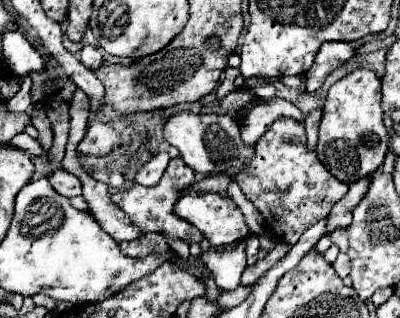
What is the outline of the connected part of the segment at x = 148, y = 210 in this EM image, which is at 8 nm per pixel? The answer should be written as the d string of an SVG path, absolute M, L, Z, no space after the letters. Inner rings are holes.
M176 157L176 159L170 159L168 169L164 171L164 175L156 187L142 187L138 183L134 183L134 185L126 187L124 191L114 193L112 201L128 215L128 219L132 219L132 225L136 225L140 233L158 231L158 233L168 235L168 237L180 237L192 245L192 243L200 243L204 239L204 235L196 227L192 227L188 221L174 215L176 199L182 197L182 191L186 187L190 187L192 181L194 181L194 171L180 157Z

